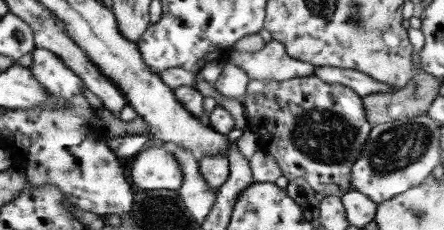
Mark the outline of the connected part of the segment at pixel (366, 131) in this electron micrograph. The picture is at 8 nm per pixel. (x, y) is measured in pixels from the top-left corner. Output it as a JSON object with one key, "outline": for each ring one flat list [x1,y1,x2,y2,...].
{"outline":[[312,74,306,77,294,77,282,81,256,79,250,81,248,90,246,94,243,95,240,102,243,105,245,115,247,116,246,128,259,135,259,148,274,155,274,158,278,161,280,168,283,170,283,175,286,176,286,178,289,178,291,181,298,180,298,178,305,178,312,185,312,188,324,197,343,197,346,193,349,193,354,189,352,175,353,166,366,149,366,144,368,143,369,136,371,135,374,126,373,123,369,121,366,110,364,110,362,96,358,95,353,89,350,89,348,86,343,86,343,84,340,83,329,83,323,81,319,76]]}

